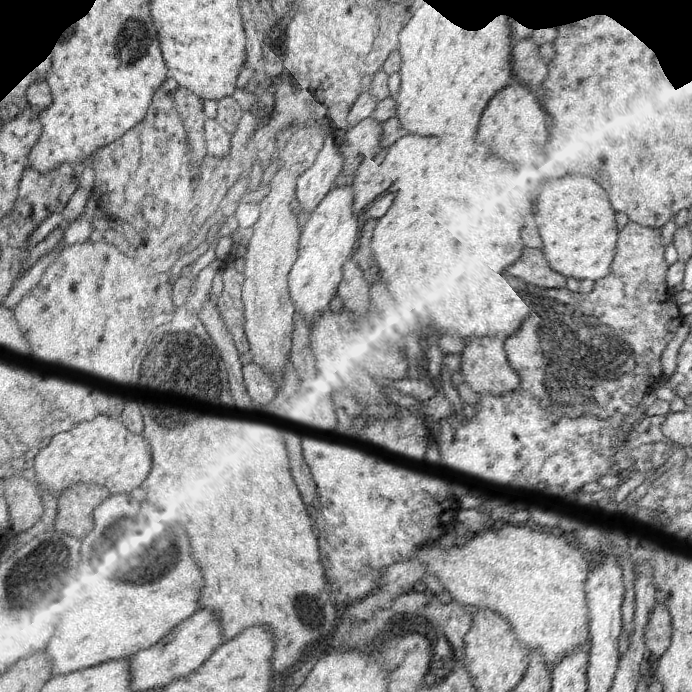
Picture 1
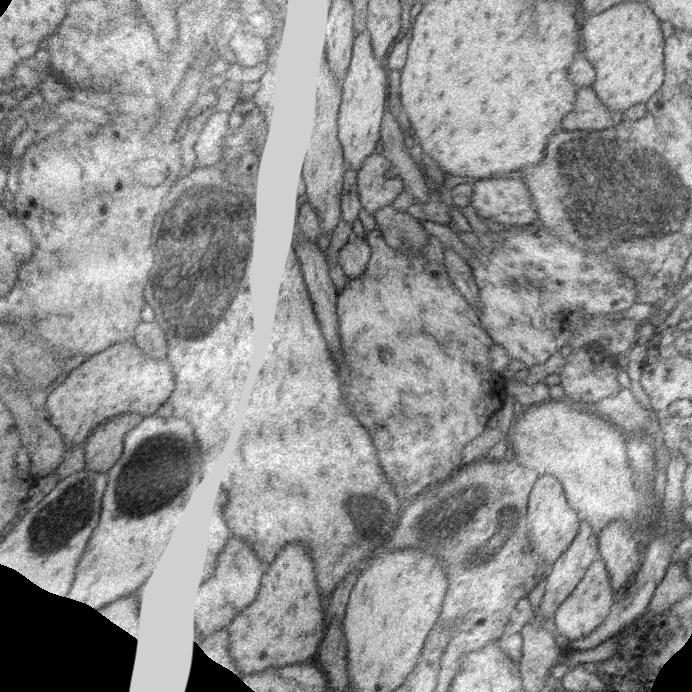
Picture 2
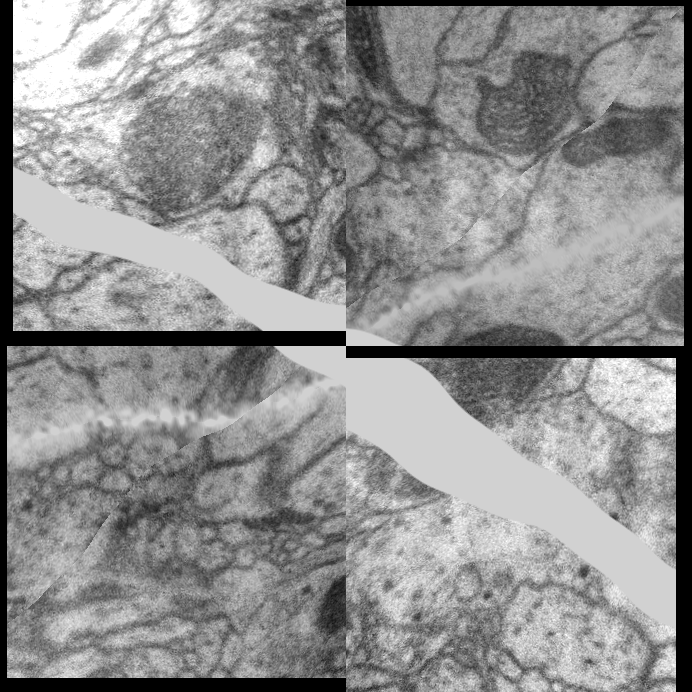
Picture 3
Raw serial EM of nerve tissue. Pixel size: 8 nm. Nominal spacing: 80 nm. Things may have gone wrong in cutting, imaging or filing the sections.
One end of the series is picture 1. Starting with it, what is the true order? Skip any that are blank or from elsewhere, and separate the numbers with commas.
1, 2, 3

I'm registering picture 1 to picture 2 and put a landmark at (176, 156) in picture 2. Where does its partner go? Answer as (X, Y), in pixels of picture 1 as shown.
(166, 301)

